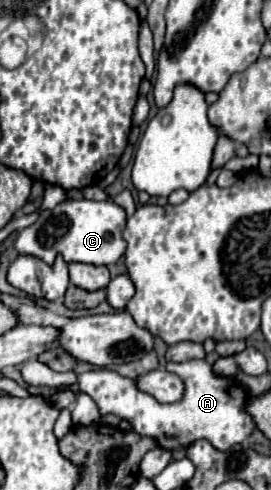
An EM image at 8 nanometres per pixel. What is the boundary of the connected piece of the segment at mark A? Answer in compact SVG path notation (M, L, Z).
M30 359L20 365L22 379L28 385L46 385L46 387L62 389L62 387L70 387L70 381L76 381L78 391L90 395L96 401L102 415L112 413L112 415L118 415L120 419L128 419L134 425L136 433L154 437L158 445L164 449L174 449L178 445L186 447L196 439L208 439L216 449L226 451L232 445L246 441L246 437L254 429L254 421L246 411L242 411L246 391L236 379L214 375L212 365L204 359L194 359L186 363L168 363L166 369L170 373L176 373L186 385L184 399L172 405L158 403L154 397L142 393L134 379L122 377L108 368L84 371L84 373L74 373L74 371L60 373L52 371L46 363L38 359Z

